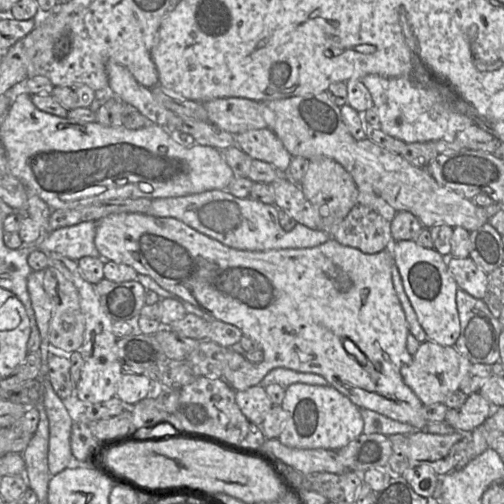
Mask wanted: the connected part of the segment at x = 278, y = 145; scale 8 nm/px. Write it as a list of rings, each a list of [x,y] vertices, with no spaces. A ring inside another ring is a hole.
[[[270,128],[248,130],[236,136],[236,146],[252,159],[267,162],[286,172],[292,156]]]

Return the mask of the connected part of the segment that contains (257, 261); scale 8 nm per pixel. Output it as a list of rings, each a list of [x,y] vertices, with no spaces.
[[[124,212],[110,214],[97,221],[95,246],[104,261],[123,263],[134,268],[139,274],[147,275],[155,280],[162,288],[172,292],[189,303],[199,307],[209,315],[225,323],[238,327],[242,333],[259,344],[259,349],[264,353],[261,363],[251,363],[244,356],[229,349],[227,363],[223,370],[222,378],[235,390],[241,391],[249,387],[260,385],[262,379],[272,369],[284,367],[298,372],[315,373],[323,376],[329,385],[348,397],[359,408],[366,408],[383,414],[391,419],[412,425],[417,430],[424,430],[427,421],[422,417],[421,408],[423,403],[415,395],[402,379],[400,370],[403,365],[412,361],[406,347],[407,336],[410,333],[408,323],[394,289],[392,281],[393,257],[391,247],[376,254],[365,254],[360,250],[344,246],[330,237],[330,239],[313,248],[305,249],[279,249],[269,251],[247,251],[228,247],[182,221],[173,217],[156,217],[144,213]]]

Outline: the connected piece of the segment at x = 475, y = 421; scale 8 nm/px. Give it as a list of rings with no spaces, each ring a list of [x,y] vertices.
[[[480,393],[467,396],[465,403],[457,409],[448,409],[445,422],[456,431],[471,433],[483,424],[494,407]]]

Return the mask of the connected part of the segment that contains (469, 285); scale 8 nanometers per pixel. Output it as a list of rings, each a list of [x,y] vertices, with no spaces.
[[[448,257],[447,267],[460,289],[477,299],[483,299],[488,273],[480,269],[470,257]]]

